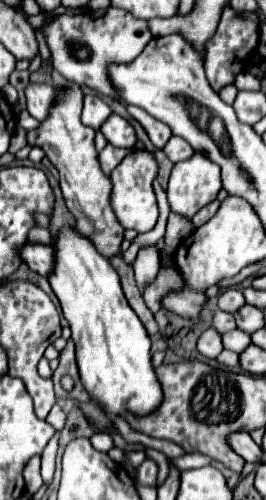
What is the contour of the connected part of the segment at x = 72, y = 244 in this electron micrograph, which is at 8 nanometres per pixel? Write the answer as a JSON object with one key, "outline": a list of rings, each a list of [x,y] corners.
{"outline":[[[63,226],[59,230],[57,238],[53,240],[53,248],[55,248],[55,262],[53,262],[53,270],[49,276],[49,284],[55,296],[59,298],[65,320],[71,326],[83,386],[87,388],[91,398],[109,414],[125,416],[127,412],[135,412],[135,414],[145,416],[147,412],[153,412],[161,404],[163,392],[161,392],[159,382],[155,382],[155,370],[153,370],[151,352],[149,352],[151,340],[141,320],[127,304],[117,272],[113,270],[109,260],[97,252],[95,244],[87,236],[79,234],[77,230],[69,226]]]}

